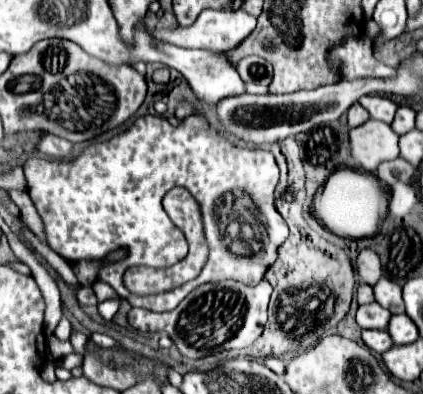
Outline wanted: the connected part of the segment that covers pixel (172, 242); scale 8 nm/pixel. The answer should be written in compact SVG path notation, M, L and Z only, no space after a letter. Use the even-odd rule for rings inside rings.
M192 114L180 122L180 126L172 126L162 116L140 116L128 130L116 134L114 138L106 142L96 142L86 146L80 156L70 158L68 162L62 160L44 160L44 158L28 158L24 162L24 176L28 194L38 210L38 216L44 224L44 234L48 246L58 252L68 262L80 262L80 260L92 260L98 262L98 280L110 284L120 298L128 300L130 306L140 306L152 312L170 312L174 310L186 294L190 294L200 284L208 282L220 282L220 280L240 280L244 284L256 286L268 268L278 258L278 248L288 238L288 226L284 218L278 214L274 206L274 188L278 184L278 164L274 160L274 154L270 150L262 148L240 148L228 142L216 128L208 124L204 116ZM174 186L186 188L202 208L202 224L204 224L204 238L208 244L208 260L202 268L202 272L196 276L196 280L186 282L186 286L180 286L176 290L170 290L160 296L134 296L132 292L122 286L122 274L130 266L152 266L152 268L170 268L172 264L180 262L188 254L188 240L184 232L168 218L168 214L162 208L162 198L168 190ZM238 192L244 192L248 200L254 204L254 212L258 212L260 222L260 252L244 252L244 256L234 254L228 248L226 238L222 238L222 224L218 210L222 206L222 198L230 196L232 200L238 198ZM124 248L126 256L120 260L108 260L108 254Z

